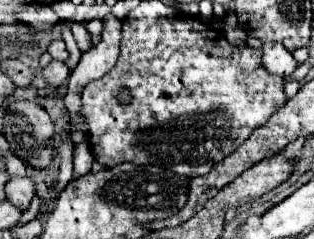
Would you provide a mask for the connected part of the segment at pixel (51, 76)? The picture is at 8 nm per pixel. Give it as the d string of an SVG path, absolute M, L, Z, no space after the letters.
M51 60L51 62L49 62L49 66L43 70L43 76L45 76L45 80L47 80L51 86L59 88L59 86L67 80L69 72L71 72L71 70L67 68L67 64L65 64L65 62Z

